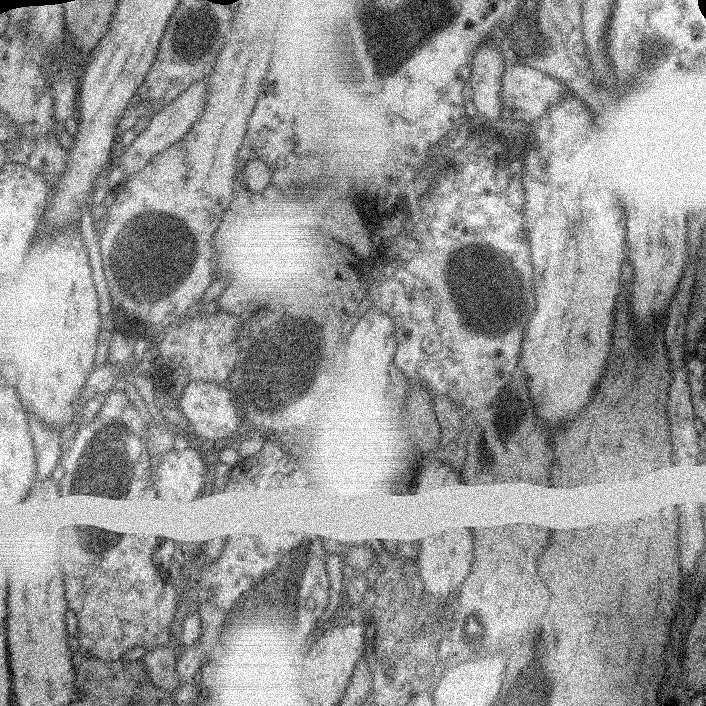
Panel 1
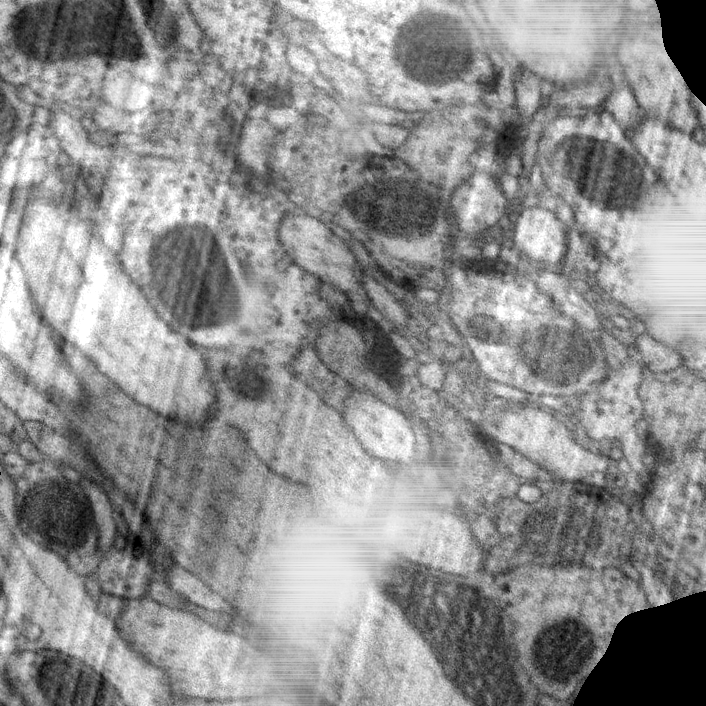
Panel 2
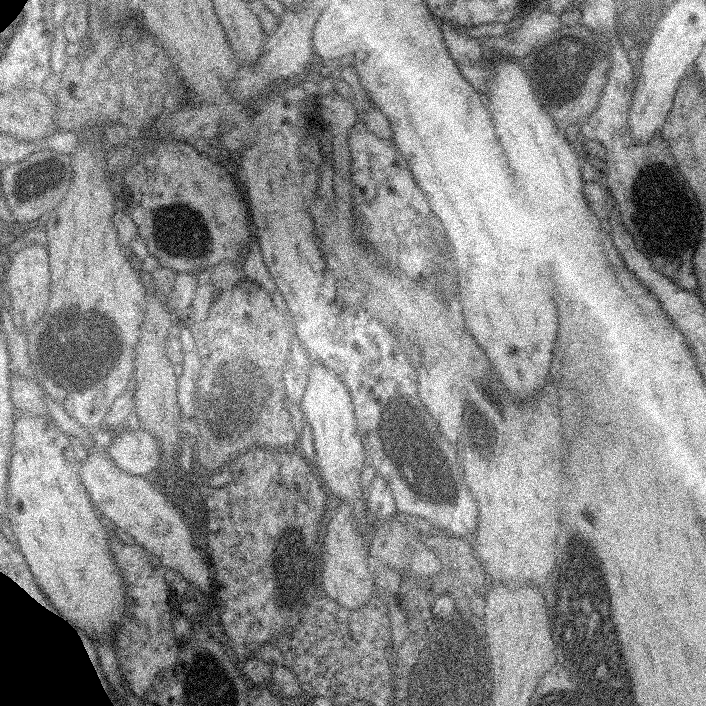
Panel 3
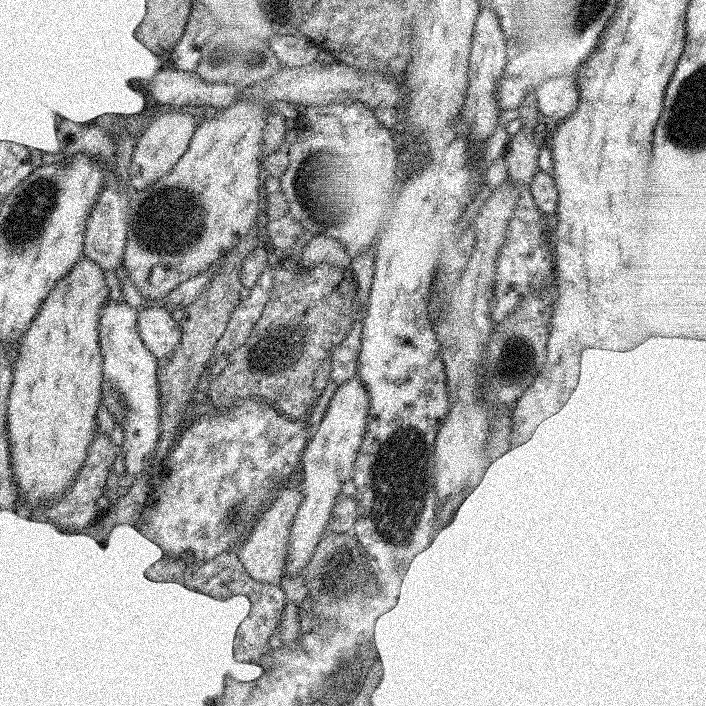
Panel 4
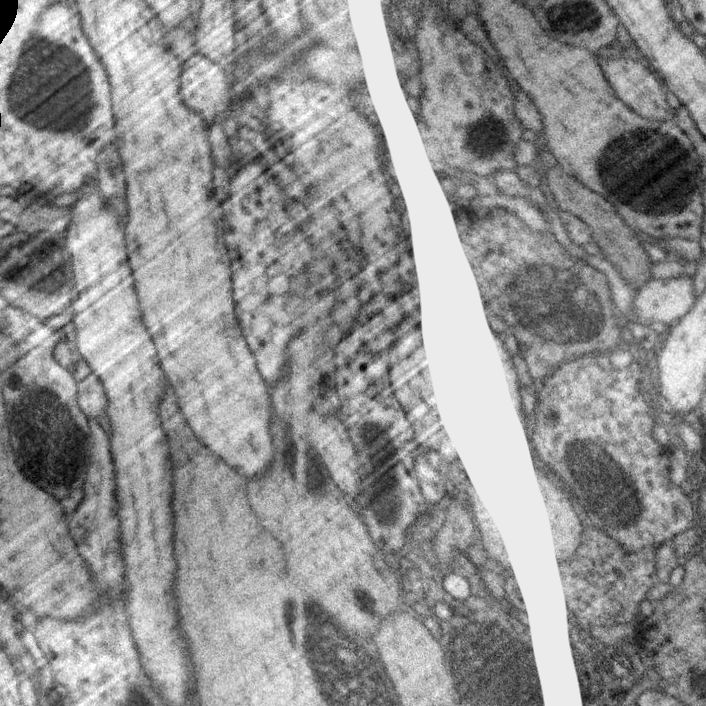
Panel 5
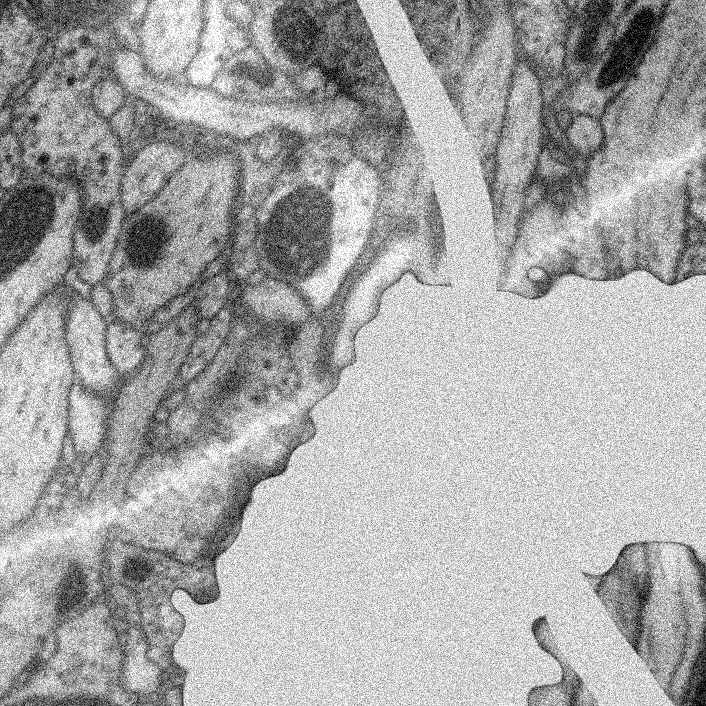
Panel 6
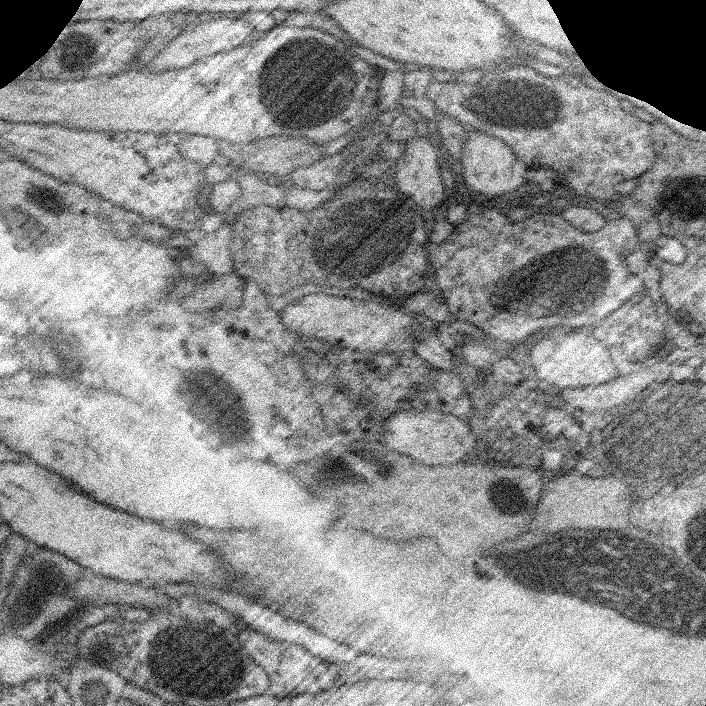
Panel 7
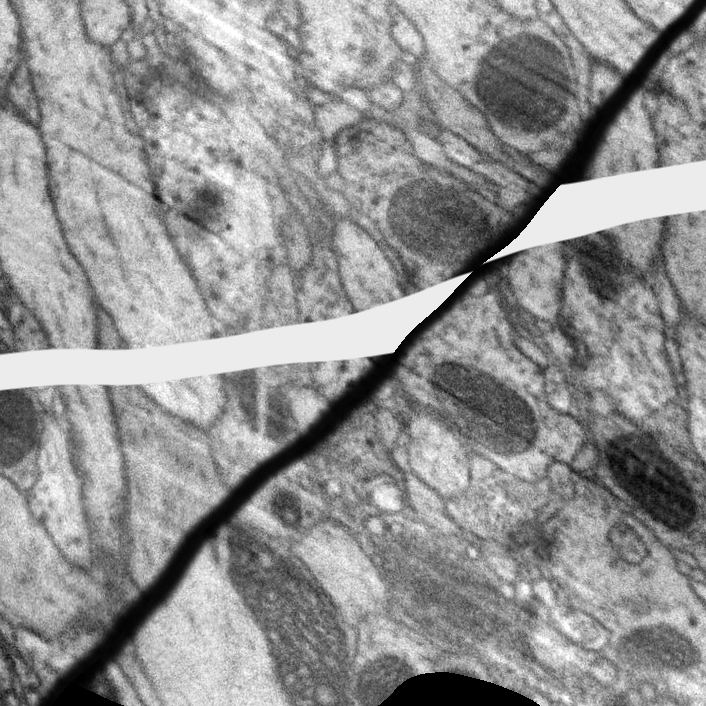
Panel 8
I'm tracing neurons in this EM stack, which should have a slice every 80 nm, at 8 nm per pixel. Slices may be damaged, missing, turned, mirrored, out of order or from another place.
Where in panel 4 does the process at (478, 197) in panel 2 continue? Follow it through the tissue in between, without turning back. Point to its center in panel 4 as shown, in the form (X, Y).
(160, 330)

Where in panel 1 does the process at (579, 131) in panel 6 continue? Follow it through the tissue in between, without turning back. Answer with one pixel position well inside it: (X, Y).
(530, 92)

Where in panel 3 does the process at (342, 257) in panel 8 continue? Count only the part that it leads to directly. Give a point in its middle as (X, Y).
(327, 404)

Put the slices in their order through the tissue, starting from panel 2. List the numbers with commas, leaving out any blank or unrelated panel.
2, 1, 7, 8, 5, 3, 4, 6

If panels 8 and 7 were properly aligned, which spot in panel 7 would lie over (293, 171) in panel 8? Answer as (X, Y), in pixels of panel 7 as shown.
(236, 314)

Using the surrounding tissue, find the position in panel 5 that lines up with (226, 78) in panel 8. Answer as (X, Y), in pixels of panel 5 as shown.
(311, 157)

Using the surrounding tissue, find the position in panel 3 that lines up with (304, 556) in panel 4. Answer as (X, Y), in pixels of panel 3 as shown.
(373, 555)

